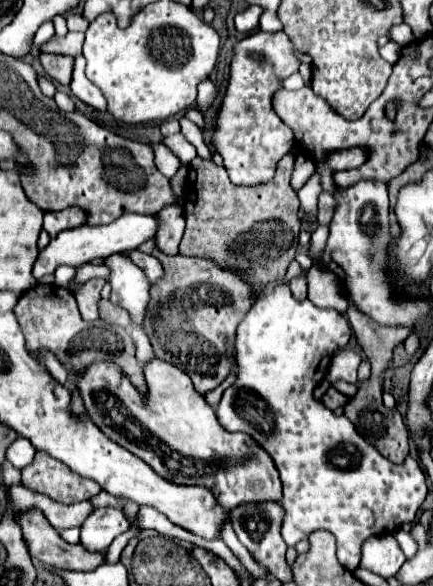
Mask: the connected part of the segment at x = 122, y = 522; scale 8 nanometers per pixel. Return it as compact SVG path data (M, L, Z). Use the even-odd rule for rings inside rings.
M95 509L81 525L81 545L89 551L105 551L111 541L129 529L129 519L123 509Z

